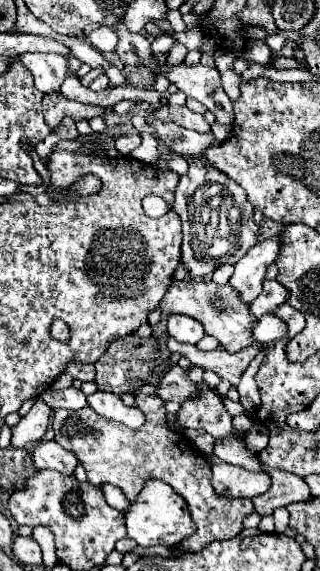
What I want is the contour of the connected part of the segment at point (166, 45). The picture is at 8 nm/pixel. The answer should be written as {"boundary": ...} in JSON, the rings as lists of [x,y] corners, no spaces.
{"boundary":[[[161,35],[157,37],[152,43],[153,54],[164,54],[164,51],[169,51],[176,41],[177,40],[170,35]]]}

